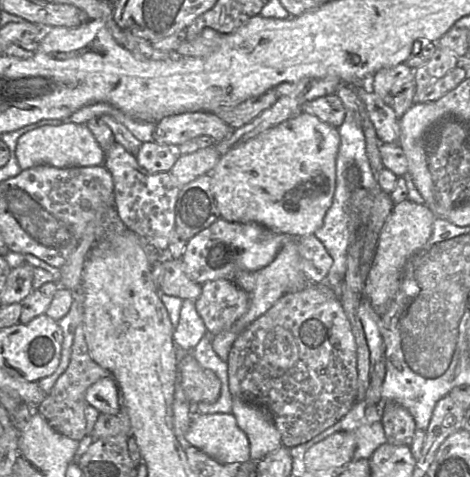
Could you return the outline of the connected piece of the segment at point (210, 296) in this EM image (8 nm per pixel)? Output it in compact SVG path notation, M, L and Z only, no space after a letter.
M216 279L202 284L201 294L194 303L207 332L214 336L231 328L247 312L250 305L250 297L232 279Z

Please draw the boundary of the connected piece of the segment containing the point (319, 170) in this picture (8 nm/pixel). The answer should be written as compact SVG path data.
M302 112L230 150L208 174L220 217L234 223L254 222L294 238L314 235L333 203L339 145L337 128L315 115Z

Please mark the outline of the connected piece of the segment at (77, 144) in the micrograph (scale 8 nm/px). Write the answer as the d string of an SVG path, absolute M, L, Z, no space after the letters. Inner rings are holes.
M64 121L60 125L44 125L23 134L16 147L16 157L22 170L40 165L57 168L103 165L105 151L86 124Z

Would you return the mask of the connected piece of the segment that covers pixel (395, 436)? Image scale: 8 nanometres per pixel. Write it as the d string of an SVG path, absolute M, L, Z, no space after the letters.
M387 401L382 409L381 423L387 443L410 446L416 424L413 416L404 406L395 401Z

